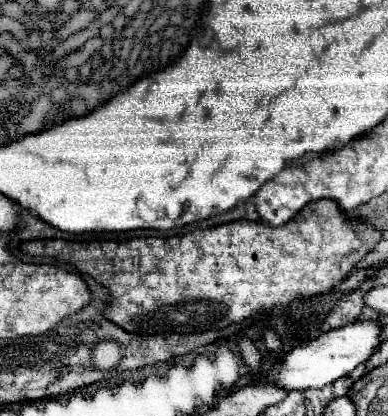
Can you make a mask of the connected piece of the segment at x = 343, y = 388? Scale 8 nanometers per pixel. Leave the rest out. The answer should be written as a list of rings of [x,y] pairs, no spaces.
[[[343,376],[343,378],[335,380],[335,382],[333,382],[333,390],[335,390],[335,396],[345,396],[345,394],[349,394],[351,386],[353,386],[353,380],[351,380],[349,376]]]

